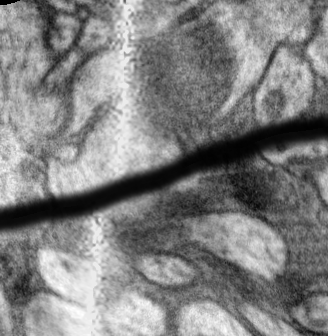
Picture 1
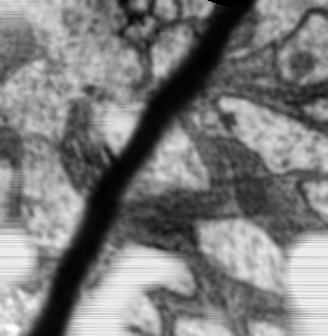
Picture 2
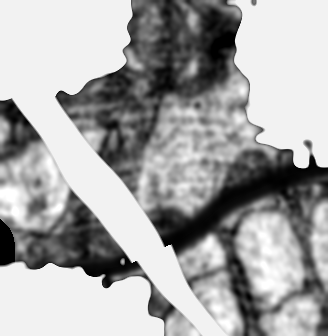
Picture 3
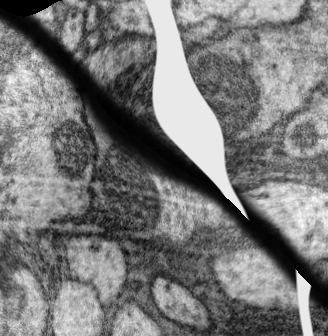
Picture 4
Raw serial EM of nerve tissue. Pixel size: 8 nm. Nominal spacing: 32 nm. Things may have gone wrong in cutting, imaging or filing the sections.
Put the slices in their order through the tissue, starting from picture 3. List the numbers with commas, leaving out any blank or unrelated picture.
3, 4, 1, 2

